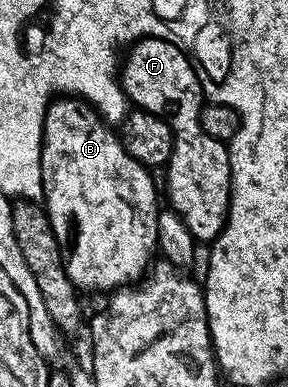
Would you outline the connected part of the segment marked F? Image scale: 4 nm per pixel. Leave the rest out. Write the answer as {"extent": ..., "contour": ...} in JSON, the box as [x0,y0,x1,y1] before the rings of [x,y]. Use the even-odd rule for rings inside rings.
{"extent":[120,37,230,241],"contour":[[[147,37],[139,39],[125,52],[124,62],[120,67],[120,82],[126,90],[126,98],[135,108],[151,111],[169,123],[174,134],[174,148],[170,161],[165,168],[166,187],[170,190],[169,206],[188,225],[195,240],[213,241],[226,228],[226,218],[230,213],[230,149],[218,139],[208,137],[200,125],[200,116],[204,106],[202,99],[202,83],[195,64],[190,63],[191,56],[177,43],[169,43],[167,39]]]}

